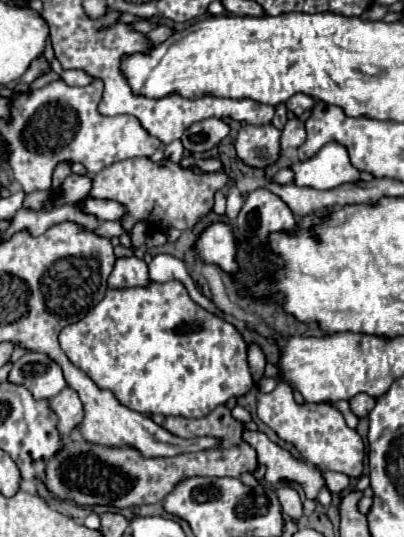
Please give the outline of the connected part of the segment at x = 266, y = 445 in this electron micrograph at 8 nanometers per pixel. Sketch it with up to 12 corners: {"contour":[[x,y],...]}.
{"contour":[[266,433],[242,437],[266,467],[264,479],[296,481],[308,499],[326,487],[320,467],[294,457]]}

